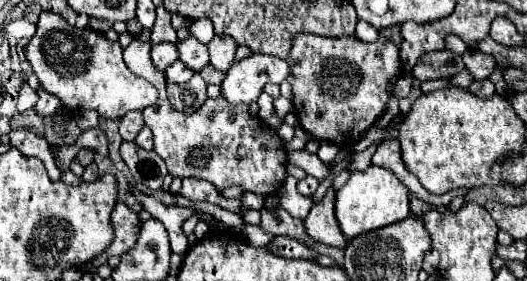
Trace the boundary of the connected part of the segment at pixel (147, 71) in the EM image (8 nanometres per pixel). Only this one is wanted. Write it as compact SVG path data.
M131 41L131 45L125 49L125 63L135 75L153 83L159 91L157 103L147 107L143 111L143 117L145 125L153 131L155 153L161 155L169 173L181 179L205 179L219 191L241 185L245 191L267 197L281 189L285 181L287 153L285 143L279 139L279 135L257 117L251 117L247 105L231 105L227 99L223 99L223 95L207 97L203 107L193 115L177 113L167 101L165 77L153 67L149 51L151 43Z

